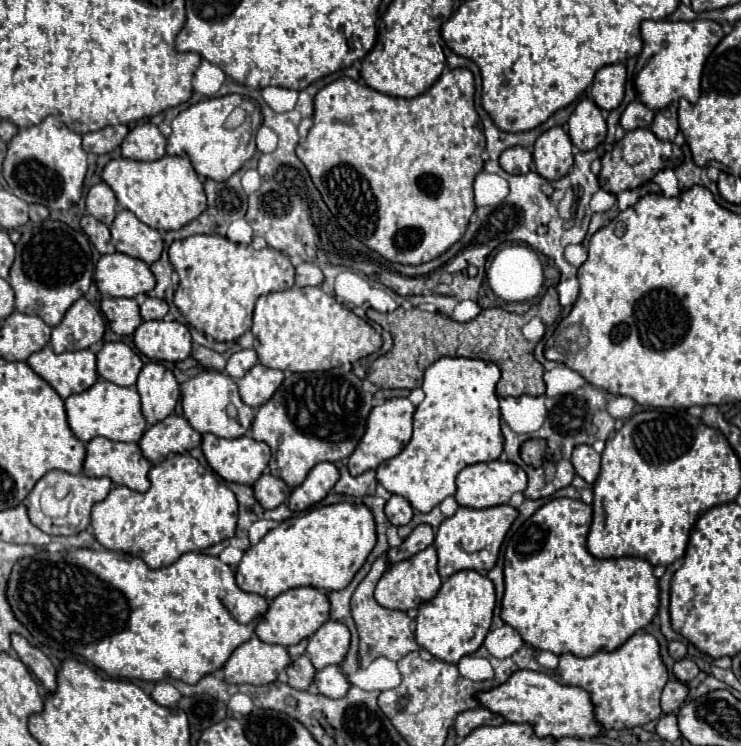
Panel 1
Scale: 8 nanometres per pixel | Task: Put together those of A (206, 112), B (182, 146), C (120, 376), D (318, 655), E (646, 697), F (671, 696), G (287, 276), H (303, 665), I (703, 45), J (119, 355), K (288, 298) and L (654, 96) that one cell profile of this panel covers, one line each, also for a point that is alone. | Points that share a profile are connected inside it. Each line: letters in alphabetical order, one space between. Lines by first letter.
A B
C J
D
E
F
G
H
I L
K

